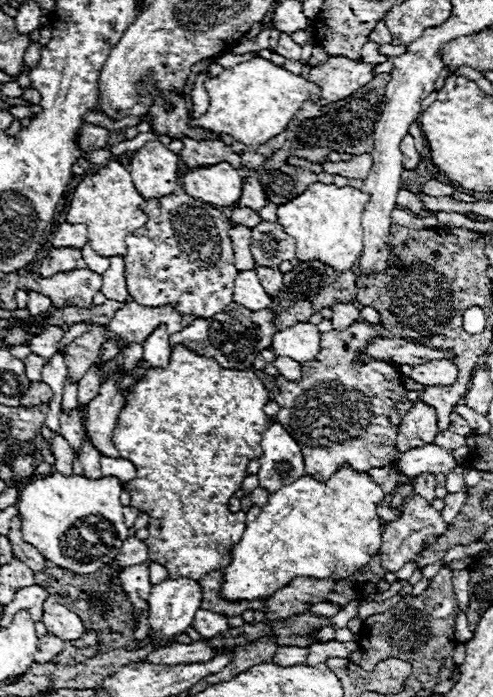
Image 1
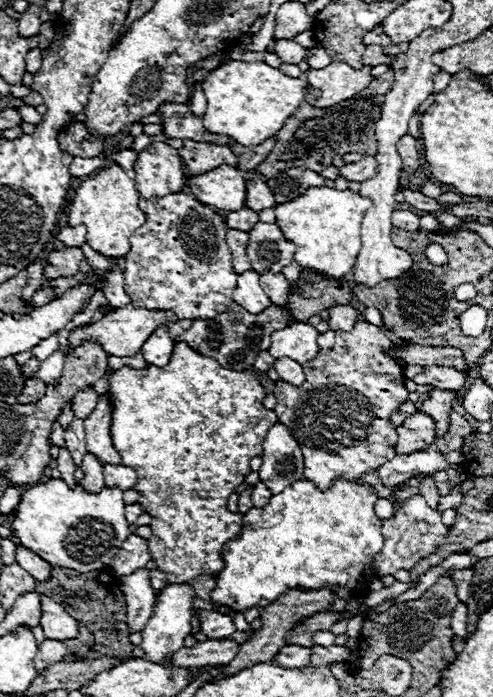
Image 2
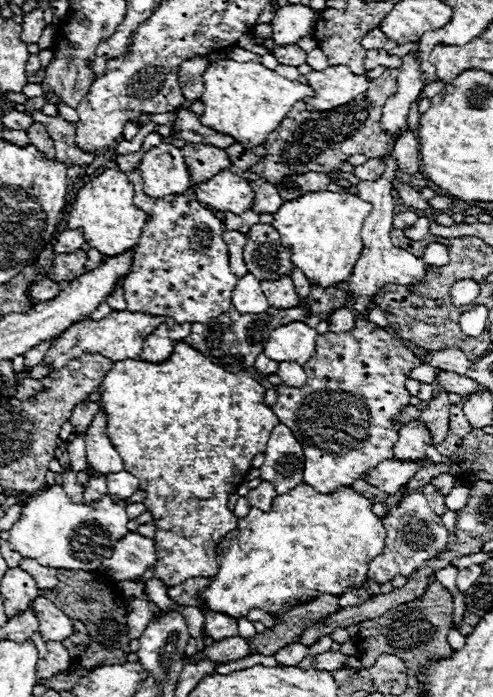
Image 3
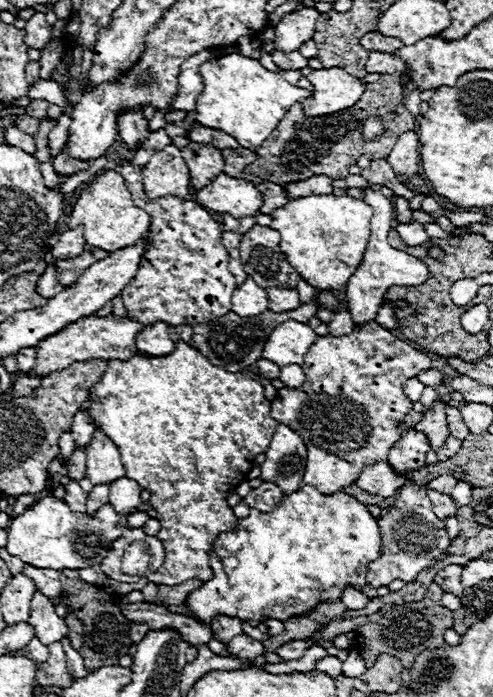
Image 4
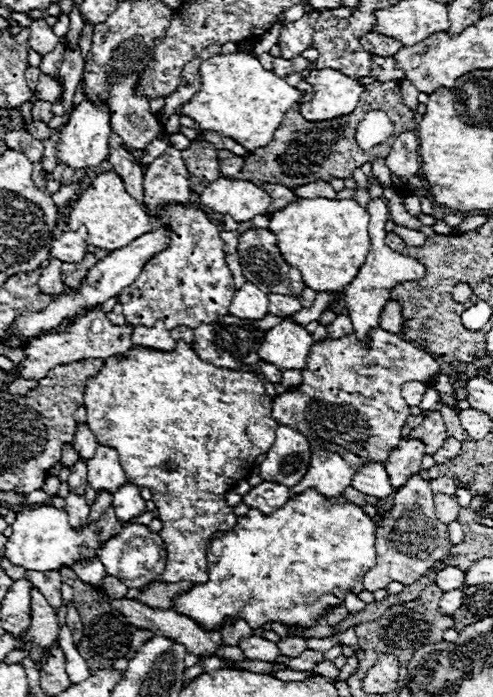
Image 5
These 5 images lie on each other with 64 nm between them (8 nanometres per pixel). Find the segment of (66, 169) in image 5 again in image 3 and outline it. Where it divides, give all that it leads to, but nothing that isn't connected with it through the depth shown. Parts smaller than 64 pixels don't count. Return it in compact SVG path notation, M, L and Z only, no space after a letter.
M41 111L28 113L35 123L44 124L46 130L50 132L52 140L54 140L54 150L56 150L56 158L62 160L66 166L72 164L92 164L94 158L98 156L96 152L84 152L76 146L76 124L74 122L66 122L64 118L54 118L54 116L46 116Z

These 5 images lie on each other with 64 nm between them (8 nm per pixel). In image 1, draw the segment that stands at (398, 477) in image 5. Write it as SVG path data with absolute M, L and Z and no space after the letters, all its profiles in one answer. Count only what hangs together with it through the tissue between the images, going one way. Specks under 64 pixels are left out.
M414 402L408 414L402 418L398 426L398 452L406 452L410 448L418 448L422 444L432 444L438 434L438 416L432 406L426 402Z

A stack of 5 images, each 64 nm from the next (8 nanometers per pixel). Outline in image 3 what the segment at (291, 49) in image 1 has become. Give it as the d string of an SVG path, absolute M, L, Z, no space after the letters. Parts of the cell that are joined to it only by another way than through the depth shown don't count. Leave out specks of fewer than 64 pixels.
M274 44L270 52L284 66L300 66L300 64L306 62L306 52L298 44L290 44L290 46L278 46L278 44Z

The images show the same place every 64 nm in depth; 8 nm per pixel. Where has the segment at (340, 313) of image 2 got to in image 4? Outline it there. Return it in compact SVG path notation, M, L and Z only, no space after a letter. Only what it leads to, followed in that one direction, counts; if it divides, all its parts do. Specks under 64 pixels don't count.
M340 310L340 312L336 312L334 318L332 318L332 322L328 324L332 336L350 334L350 332L354 330L354 326L356 326L356 324L354 324L354 320L352 320L352 316L350 316L348 310Z

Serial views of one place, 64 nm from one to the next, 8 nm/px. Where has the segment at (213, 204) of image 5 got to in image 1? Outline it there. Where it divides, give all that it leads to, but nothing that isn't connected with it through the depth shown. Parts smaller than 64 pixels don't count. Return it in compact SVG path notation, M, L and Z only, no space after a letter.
M228 164L186 168L180 176L180 186L186 194L206 200L218 208L236 206L242 192L242 176Z

